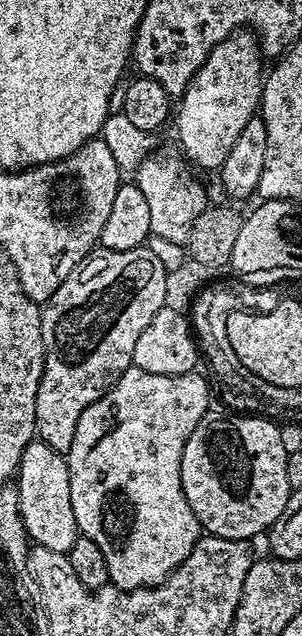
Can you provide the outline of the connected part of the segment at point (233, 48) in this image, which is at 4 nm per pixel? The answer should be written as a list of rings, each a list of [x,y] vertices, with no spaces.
[[[239,29],[212,49],[209,57],[205,57],[205,65],[201,65],[193,81],[189,81],[178,100],[173,127],[175,123],[179,130],[182,154],[196,168],[219,168],[225,157],[229,157],[229,149],[233,149],[233,141],[237,141],[241,129],[245,129],[249,120],[256,118],[263,98],[263,62],[265,56],[255,32]]]

